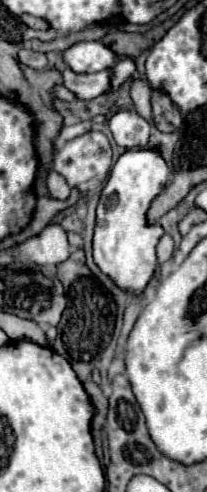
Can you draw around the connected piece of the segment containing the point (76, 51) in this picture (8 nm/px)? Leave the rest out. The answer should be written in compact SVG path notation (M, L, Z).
M78 42L64 52L66 64L74 72L100 72L116 62L116 54L104 42Z

